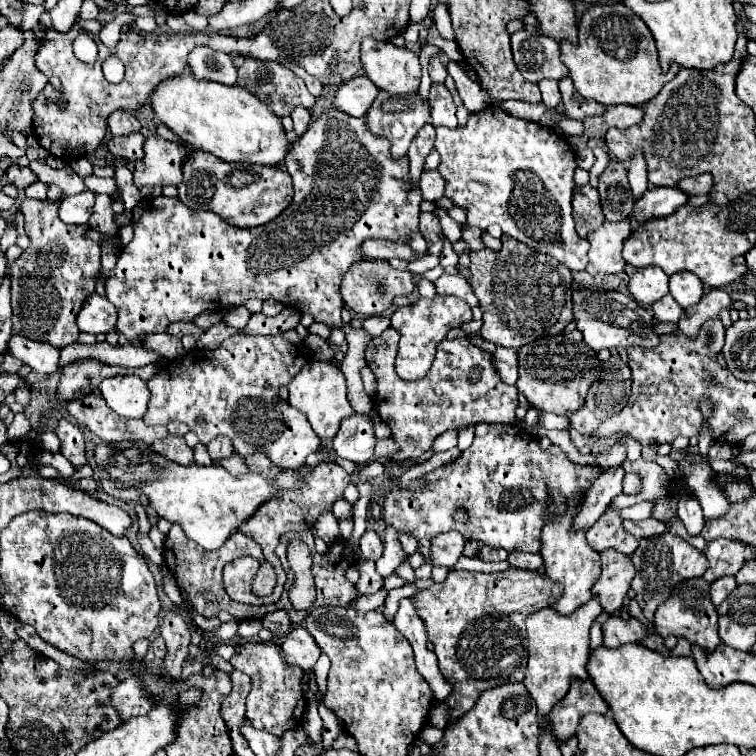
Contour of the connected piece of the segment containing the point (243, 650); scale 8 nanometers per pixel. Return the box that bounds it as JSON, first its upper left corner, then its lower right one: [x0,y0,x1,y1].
[230,642,306,736]

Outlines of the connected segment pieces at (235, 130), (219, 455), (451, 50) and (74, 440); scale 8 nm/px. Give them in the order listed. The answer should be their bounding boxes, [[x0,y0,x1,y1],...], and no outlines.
[[150,74,292,166],[208,436,234,462],[420,36,463,61],[54,420,86,468]]

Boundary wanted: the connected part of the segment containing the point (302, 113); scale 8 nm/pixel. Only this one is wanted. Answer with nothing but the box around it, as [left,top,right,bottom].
[290,106,310,136]

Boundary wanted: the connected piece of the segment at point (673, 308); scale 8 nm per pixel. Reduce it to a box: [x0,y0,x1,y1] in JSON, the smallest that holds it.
[652,294,682,324]

